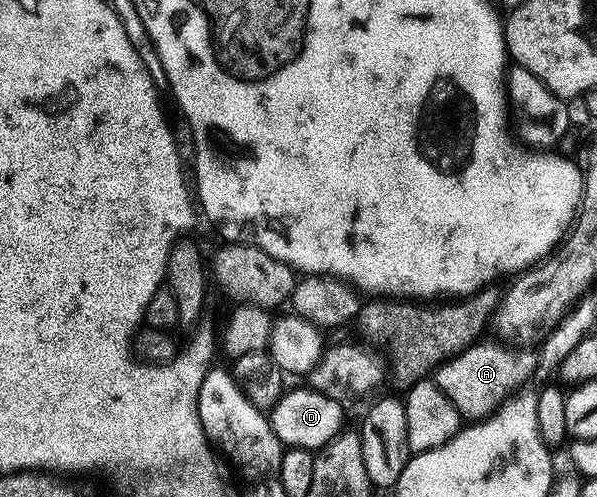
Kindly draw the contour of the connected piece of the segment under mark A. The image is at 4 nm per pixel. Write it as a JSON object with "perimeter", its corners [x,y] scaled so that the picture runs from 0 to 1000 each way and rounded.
{"perimeter":[[[809,692],[787,694],[777,710],[735,736],[725,753],[729,775],[749,797],[752,811],[765,819],[771,841],[789,851],[822,837],[851,801],[869,791],[881,777],[876,773],[889,757],[898,757],[903,740],[903,720],[888,700]]]}

